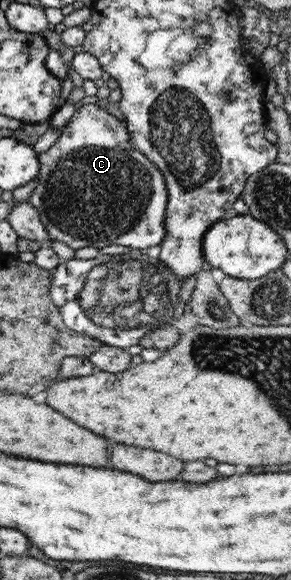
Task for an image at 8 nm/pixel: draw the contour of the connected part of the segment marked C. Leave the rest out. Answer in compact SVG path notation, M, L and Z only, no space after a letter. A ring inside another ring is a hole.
M92 100L79 104L69 122L60 130L55 144L37 155L39 172L37 185L26 200L35 208L39 221L43 223L48 236L71 248L103 248L111 244L131 249L157 246L165 229L165 207L167 191L162 174L142 153L131 148L124 122L115 114L98 108Z

